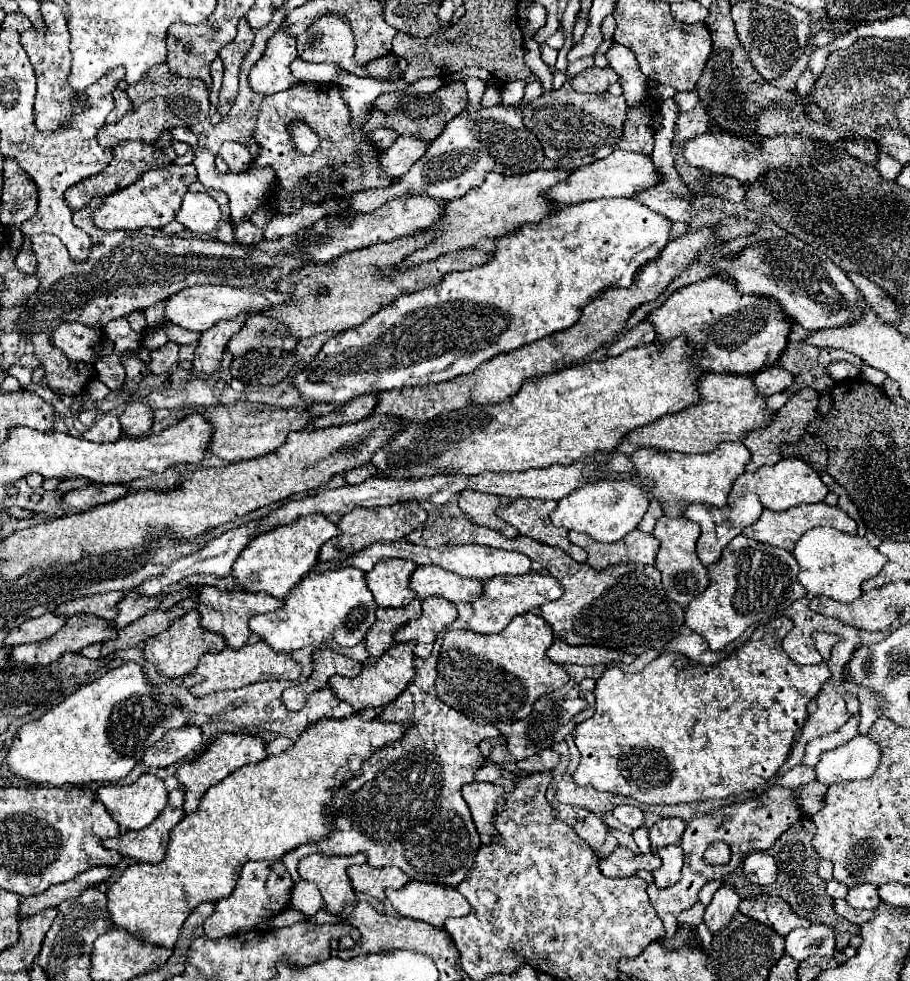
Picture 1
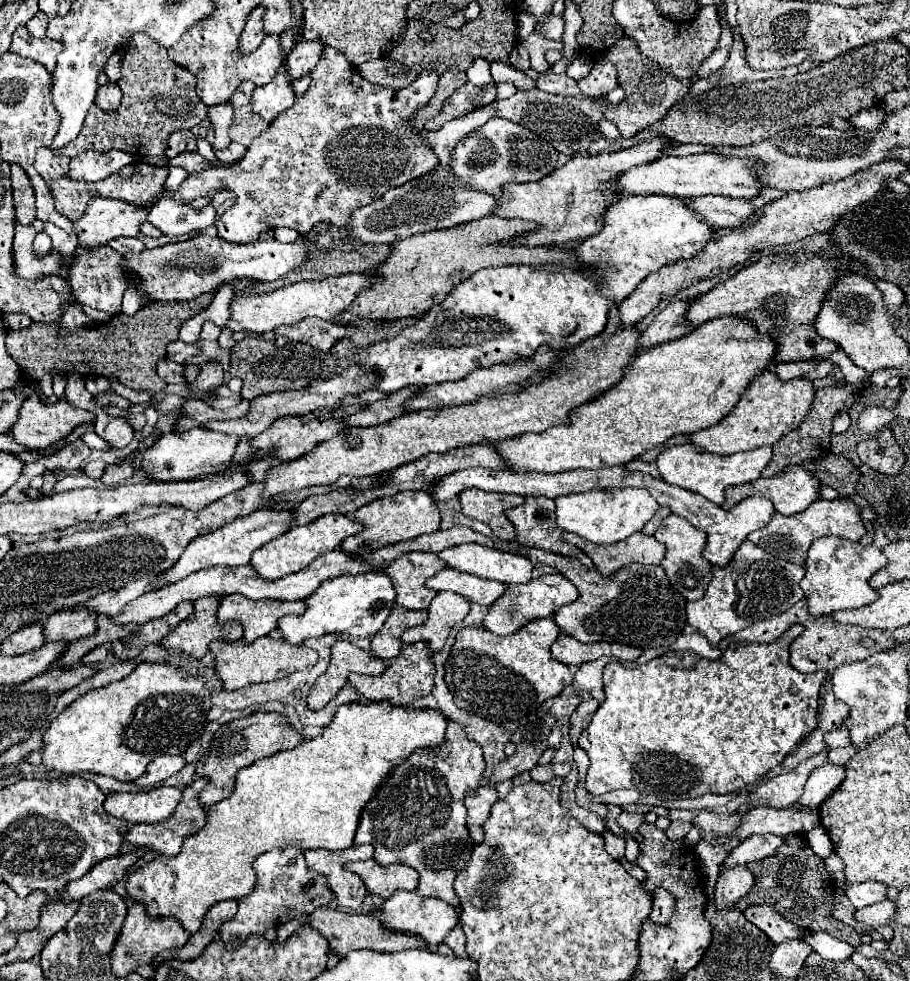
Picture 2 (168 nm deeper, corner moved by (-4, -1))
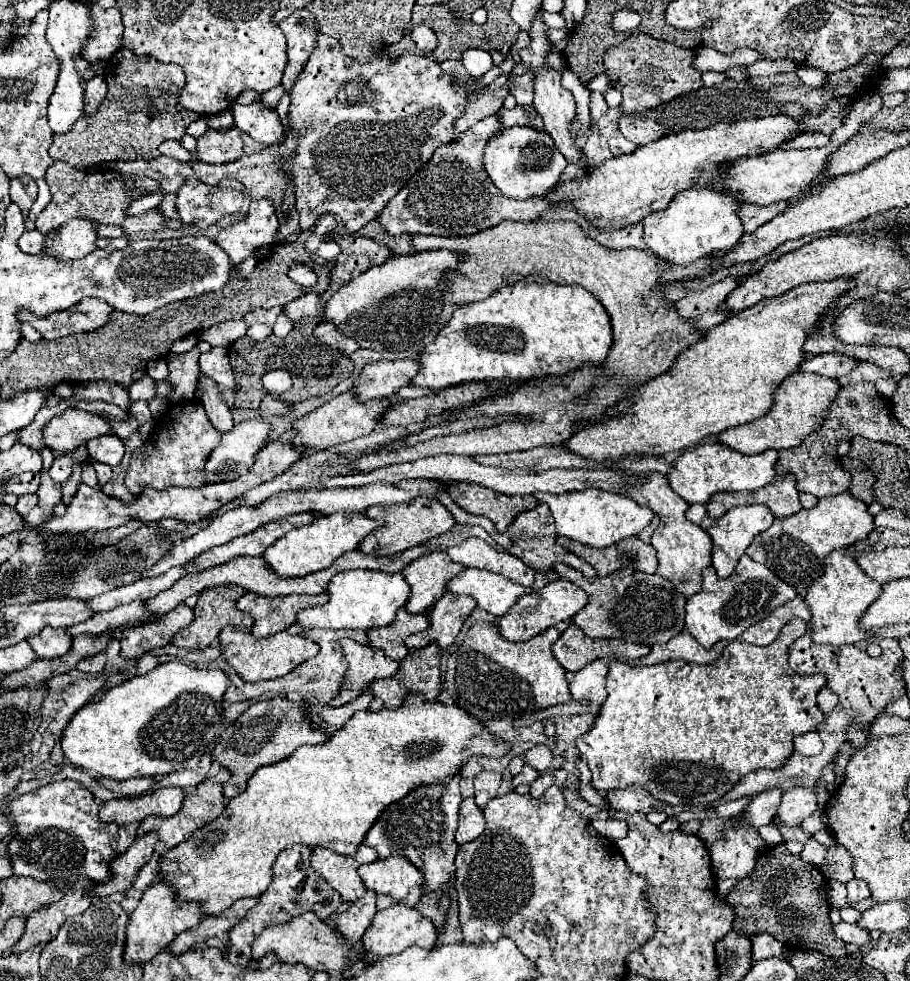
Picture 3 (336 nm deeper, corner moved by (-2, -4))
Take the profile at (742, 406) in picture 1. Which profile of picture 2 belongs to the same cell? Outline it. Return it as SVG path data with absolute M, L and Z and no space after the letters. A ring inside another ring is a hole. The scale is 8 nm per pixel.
M765 370L757 378L751 380L751 384L743 390L735 408L719 424L697 430L695 434L687 434L687 436L691 438L691 444L711 454L735 454L735 452L753 450L765 444L771 446L783 434L799 426L799 422L807 414L807 408L813 402L813 394L815 394L815 388L809 380L779 382L775 372Z

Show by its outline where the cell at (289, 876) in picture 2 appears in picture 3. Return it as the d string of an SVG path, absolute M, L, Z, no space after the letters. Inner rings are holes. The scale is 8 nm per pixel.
M295 845L285 849L275 865L273 865L273 883L269 885L269 889L259 897L259 903L247 913L247 917L243 921L239 921L231 933L229 933L229 949L227 949L227 957L233 965L247 965L251 961L251 943L257 937L257 933L261 933L265 927L269 925L279 925L279 923L287 923L293 917L313 911L321 921L327 921L337 907L341 905L341 895L337 895L337 891L333 891L323 879L321 875L311 867L311 855L313 849L307 845Z

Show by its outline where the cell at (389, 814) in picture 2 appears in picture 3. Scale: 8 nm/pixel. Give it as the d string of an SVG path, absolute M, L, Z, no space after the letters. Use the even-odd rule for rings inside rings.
M459 775L451 779L449 785L421 785L421 789L409 793L409 797L397 801L397 805L389 805L389 809L385 809L385 813L381 813L381 817L375 821L373 829L369 829L365 843L371 845L377 853L379 859L385 859L393 853L405 855L417 869L423 871L425 875L425 891L427 893L437 893L441 897L441 907L449 909L449 895L447 895L447 883L451 877L455 877L455 853L457 853L457 843L453 841L455 837L455 829L457 829L457 815L459 815L459 805L463 801L461 793L459 793Z

